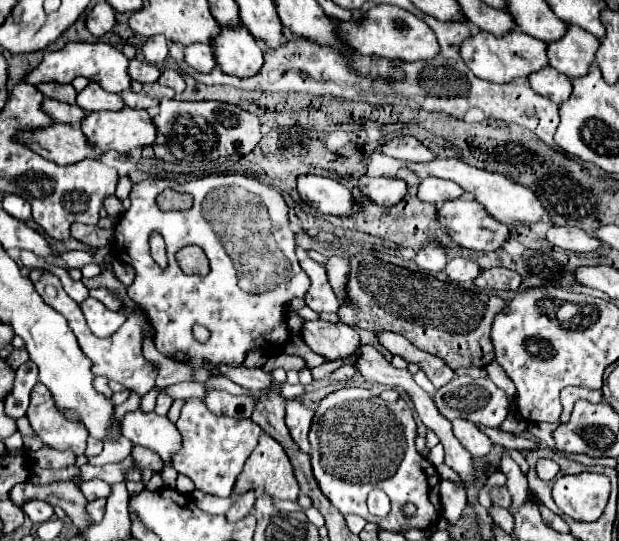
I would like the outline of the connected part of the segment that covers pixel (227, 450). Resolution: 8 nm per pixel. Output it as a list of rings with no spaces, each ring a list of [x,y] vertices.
[[[186,399],[176,427],[184,439],[184,445],[180,453],[172,459],[172,467],[178,473],[190,477],[198,491],[218,497],[230,497],[236,477],[244,467],[244,461],[258,445],[262,429],[252,419],[214,415],[200,399]]]

